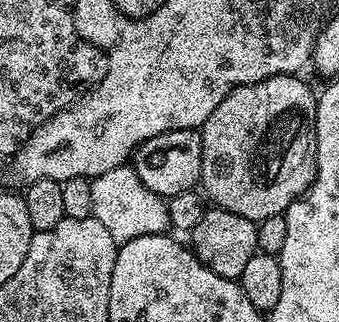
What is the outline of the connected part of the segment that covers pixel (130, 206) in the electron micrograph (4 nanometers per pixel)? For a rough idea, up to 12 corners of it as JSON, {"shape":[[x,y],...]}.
{"shape":[[134,166],[101,173],[97,217],[116,244],[171,227]]}

